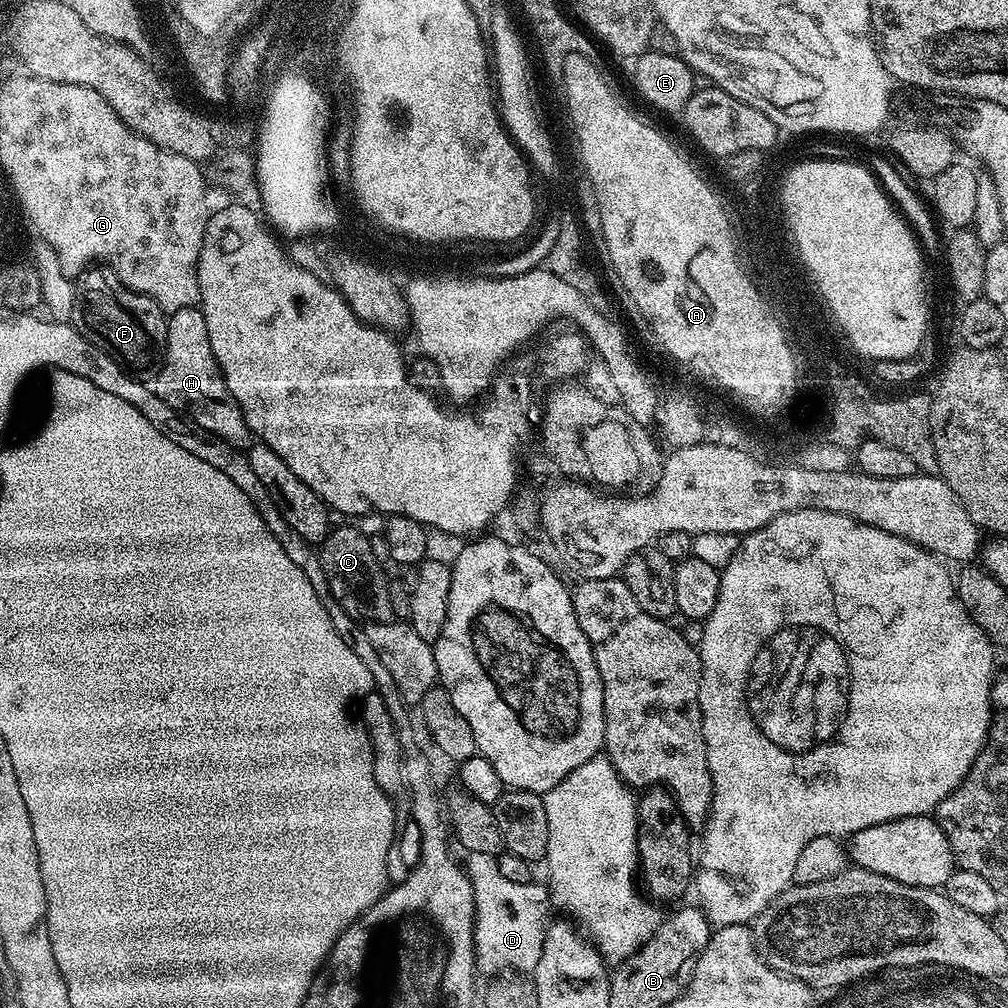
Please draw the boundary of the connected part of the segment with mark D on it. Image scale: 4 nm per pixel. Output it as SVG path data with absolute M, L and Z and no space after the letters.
M470 852L467 853L466 859L468 861L463 861L462 867L468 873L476 899L476 932L477 941L480 943L480 964L484 965L484 969L497 969L501 974L509 970L513 973L531 974L538 966L538 958L542 958L544 937L550 923L549 889L535 882L527 884L510 882L510 878L502 874L499 859L491 852Z

